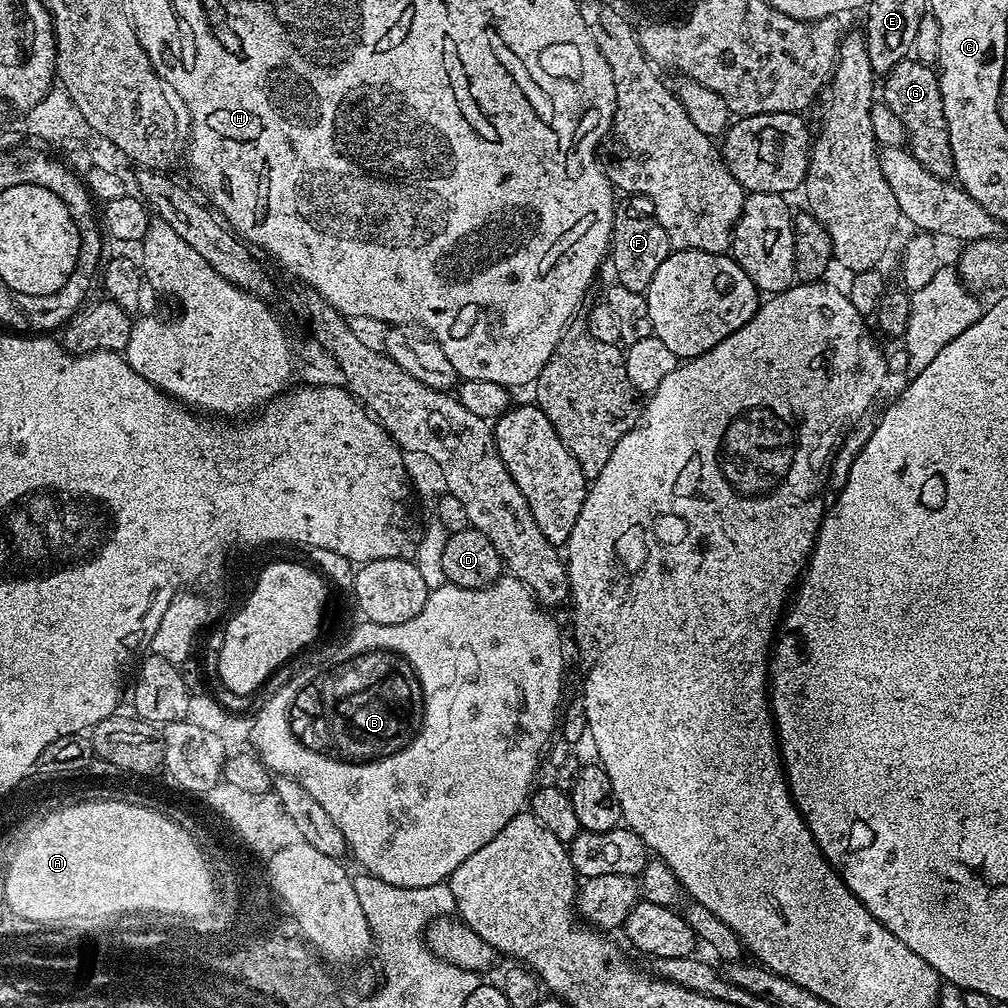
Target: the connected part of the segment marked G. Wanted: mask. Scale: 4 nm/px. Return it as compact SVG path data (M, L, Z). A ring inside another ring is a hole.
M914 58L898 62L894 70L883 77L883 103L894 110L898 122L902 122L906 147L932 175L947 180L955 173L954 154L950 150L950 130L946 126L946 114L942 106L940 78L935 67L920 64Z

